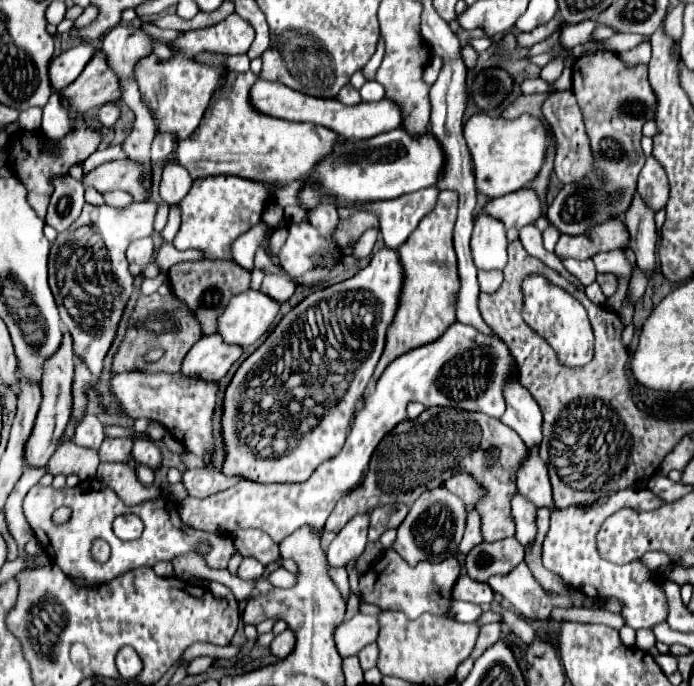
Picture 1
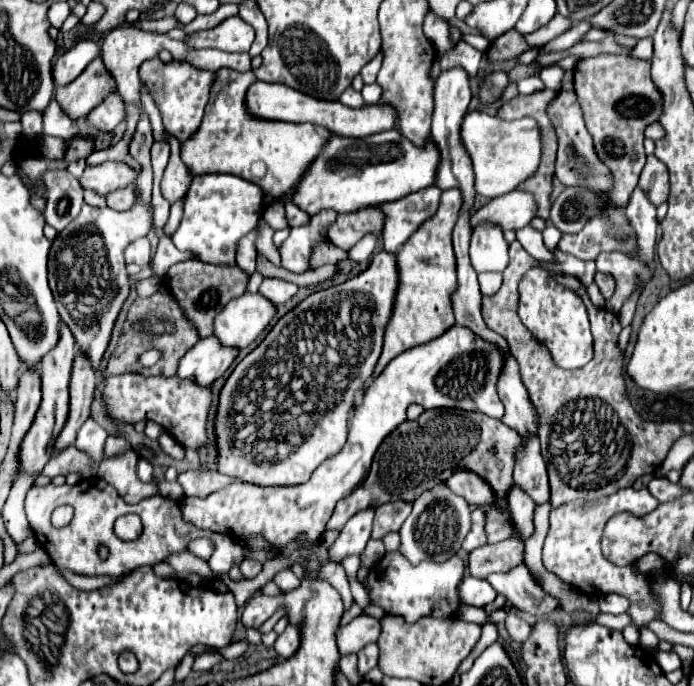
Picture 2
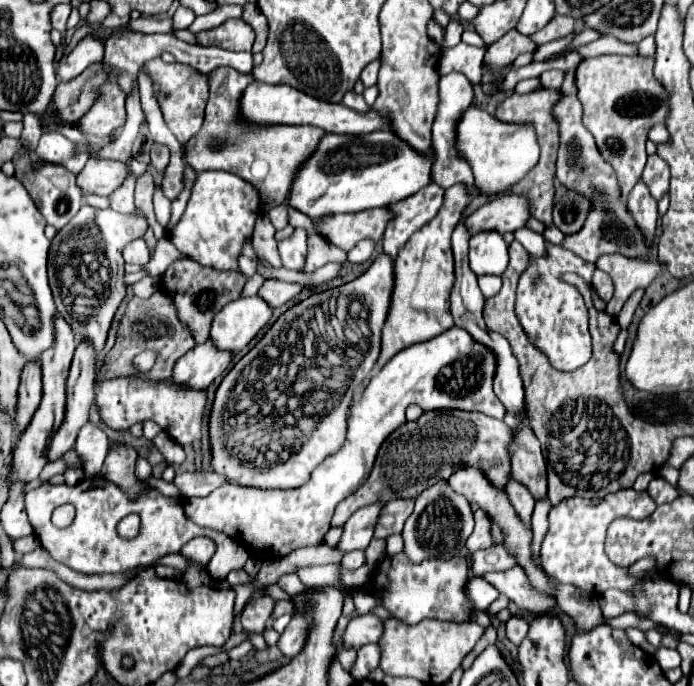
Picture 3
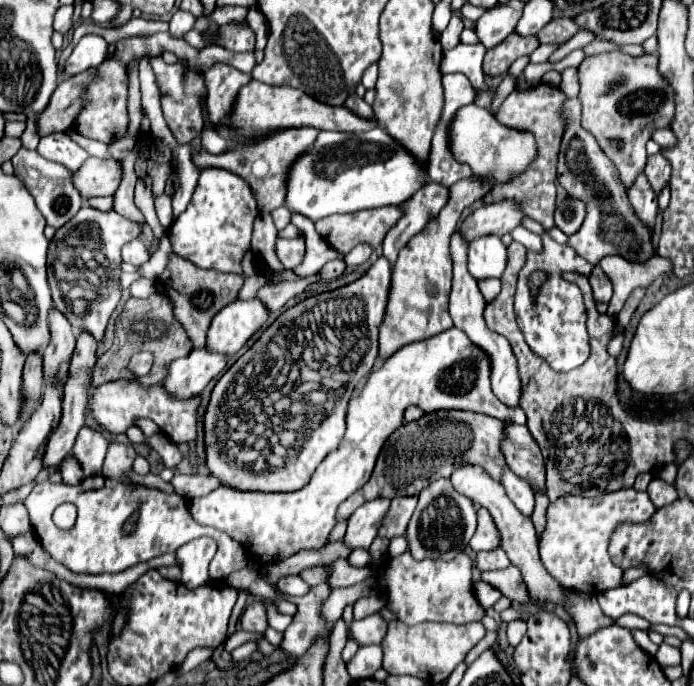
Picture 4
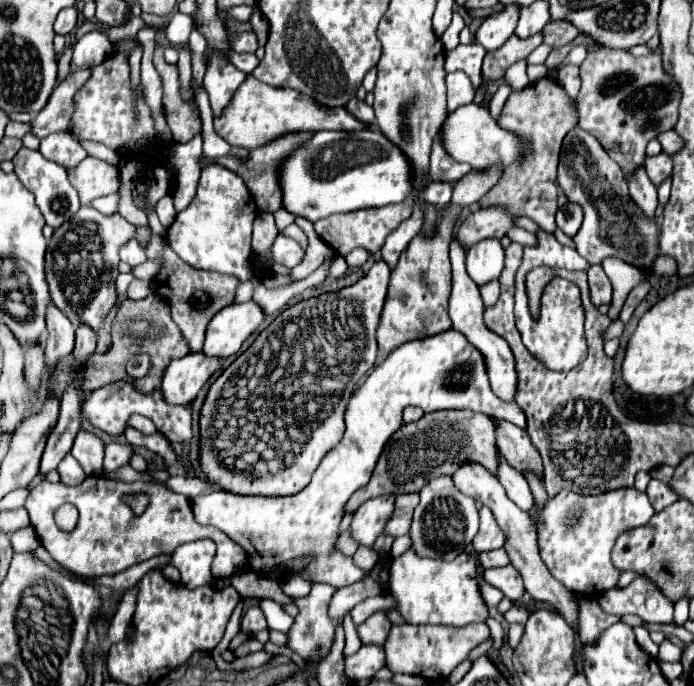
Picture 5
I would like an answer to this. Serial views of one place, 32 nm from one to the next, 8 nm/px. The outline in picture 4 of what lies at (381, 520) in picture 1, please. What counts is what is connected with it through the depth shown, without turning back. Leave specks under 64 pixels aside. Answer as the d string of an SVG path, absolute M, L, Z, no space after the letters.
M408 496L408 498L396 498L390 502L388 508L388 516L384 516L384 524L380 526L378 536L384 538L392 538L392 536L404 536L406 532L406 524L416 508L416 496Z

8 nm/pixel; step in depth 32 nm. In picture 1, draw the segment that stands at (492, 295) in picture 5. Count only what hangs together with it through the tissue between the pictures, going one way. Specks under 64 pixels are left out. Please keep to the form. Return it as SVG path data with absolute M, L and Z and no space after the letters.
M496 270L478 272L477 279L480 282L482 292L496 292L500 288L500 284L502 284L502 272L496 272Z

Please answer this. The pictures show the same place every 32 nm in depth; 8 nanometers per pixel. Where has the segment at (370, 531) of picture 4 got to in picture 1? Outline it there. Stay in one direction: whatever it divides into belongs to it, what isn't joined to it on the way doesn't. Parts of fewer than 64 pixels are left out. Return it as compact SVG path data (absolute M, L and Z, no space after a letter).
M368 514L354 516L332 540L326 550L328 566L332 568L346 568L350 560L356 560L366 548L366 534L368 534Z

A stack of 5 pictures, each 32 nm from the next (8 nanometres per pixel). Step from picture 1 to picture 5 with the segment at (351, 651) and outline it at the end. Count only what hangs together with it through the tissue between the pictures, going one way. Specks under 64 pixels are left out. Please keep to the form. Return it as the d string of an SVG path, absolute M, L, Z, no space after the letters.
M376 612L370 618L366 618L362 624L356 626L358 638L362 644L384 644L384 638L388 636L390 630L390 620L386 618L384 612Z

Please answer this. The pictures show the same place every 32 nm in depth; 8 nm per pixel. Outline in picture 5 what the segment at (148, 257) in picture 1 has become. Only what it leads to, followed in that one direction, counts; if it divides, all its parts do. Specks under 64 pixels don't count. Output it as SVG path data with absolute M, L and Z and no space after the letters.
M130 240L122 246L120 250L120 260L122 262L128 262L130 266L138 266L142 262L146 262L146 254L144 254L144 246L138 242L138 240Z

